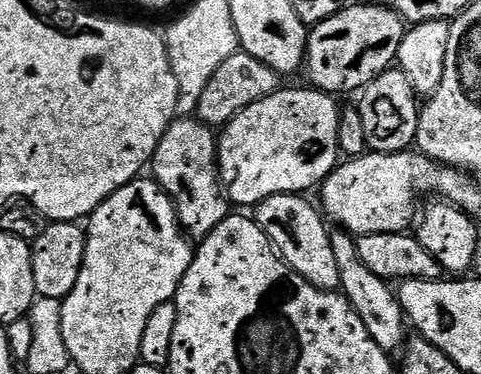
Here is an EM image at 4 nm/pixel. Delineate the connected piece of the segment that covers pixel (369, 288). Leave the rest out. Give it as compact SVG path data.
M335 229L331 231L331 244L333 258L337 261L337 270L341 273L339 291L347 298L349 305L353 305L357 317L365 321L365 329L369 329L369 337L377 341L379 348L388 353L398 352L404 346L409 327L405 322L403 306L399 304L398 294L393 290L392 284L369 273L365 261L361 261L356 236L349 234L348 231Z

